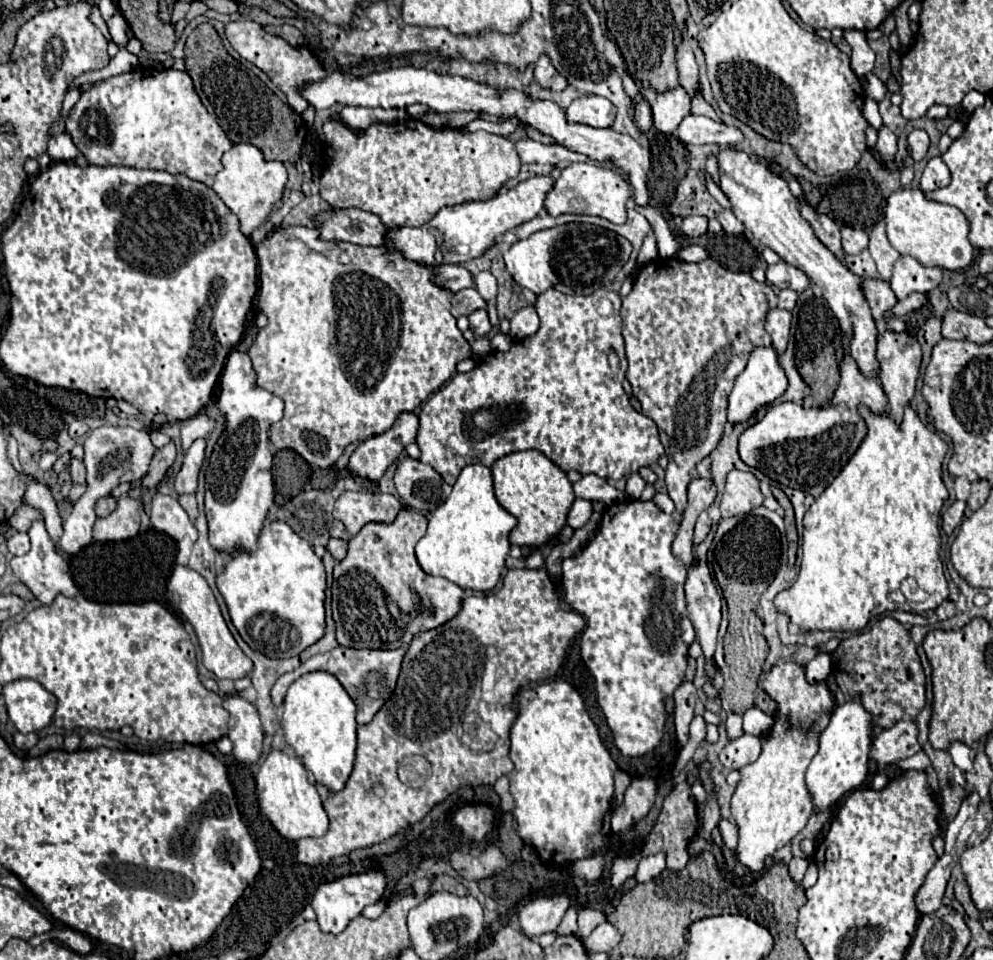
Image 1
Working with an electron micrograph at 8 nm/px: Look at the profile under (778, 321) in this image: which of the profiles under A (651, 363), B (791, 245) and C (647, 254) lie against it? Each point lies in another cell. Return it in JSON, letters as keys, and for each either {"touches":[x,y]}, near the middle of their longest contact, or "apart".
{"A":{"touches":[764,325]},"B":"apart","C":"apart"}

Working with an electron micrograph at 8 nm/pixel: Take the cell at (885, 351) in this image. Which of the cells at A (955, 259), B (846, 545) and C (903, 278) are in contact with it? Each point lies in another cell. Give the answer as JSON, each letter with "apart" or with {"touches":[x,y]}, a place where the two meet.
{"A":"apart","B":{"touches":[902,416]},"C":"apart"}

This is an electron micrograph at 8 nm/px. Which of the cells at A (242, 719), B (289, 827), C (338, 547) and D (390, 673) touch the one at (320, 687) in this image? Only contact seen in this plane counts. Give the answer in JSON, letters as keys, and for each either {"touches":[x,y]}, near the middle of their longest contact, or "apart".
{"A":"apart","B":{"touches":[303,764]},"C":"apart","D":{"touches":[338,682]}}

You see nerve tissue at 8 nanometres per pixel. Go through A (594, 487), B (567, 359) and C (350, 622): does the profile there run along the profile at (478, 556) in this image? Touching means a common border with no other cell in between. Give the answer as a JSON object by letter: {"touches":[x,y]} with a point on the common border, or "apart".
{"A":"apart","B":{"touches":[469,464]},"C":{"touches":[427,572]}}

